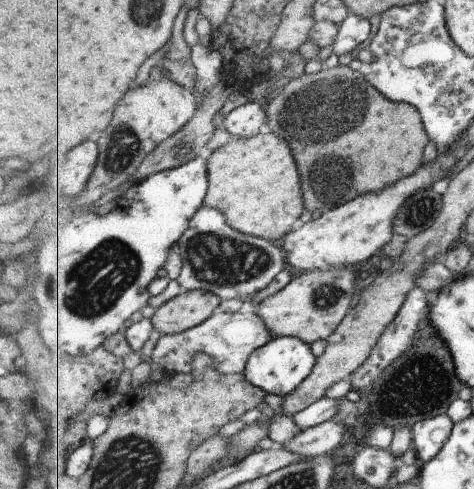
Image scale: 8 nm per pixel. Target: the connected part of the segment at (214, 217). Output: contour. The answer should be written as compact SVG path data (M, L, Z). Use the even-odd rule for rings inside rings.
M205 206L195 214L178 248L182 258L182 270L177 282L182 290L210 291L221 301L251 301L287 268L286 252L281 248L280 242L235 230L219 210L211 210Z

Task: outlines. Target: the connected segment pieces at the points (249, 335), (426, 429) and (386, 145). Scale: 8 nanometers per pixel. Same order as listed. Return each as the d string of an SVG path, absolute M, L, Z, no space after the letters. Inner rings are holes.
M217 310L206 322L186 332L175 335L160 336L150 358L157 370L164 374L192 374L192 362L197 353L209 354L216 361L218 370L225 374L244 374L251 354L264 346L271 340L270 333L266 325L262 322L262 317L256 311L247 314L241 312L226 313Z
M447 414L417 422L412 428L417 462L424 466L434 460L448 444L454 425Z
M337 64L334 68L323 66L316 74L304 74L292 79L267 103L268 106L265 106L268 119L266 130L281 136L293 148L293 154L297 158L299 172L301 172L303 200L305 200L307 211L320 209L323 214L354 200L358 197L357 194L363 196L363 192L367 194L367 192L385 190L387 186L401 182L403 178L407 180L411 174L415 174L423 166L425 146L430 140L422 114L411 104L391 102L361 72L349 66L343 66L343 64Z

